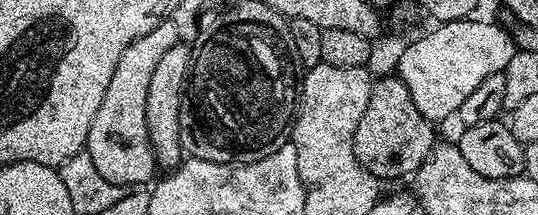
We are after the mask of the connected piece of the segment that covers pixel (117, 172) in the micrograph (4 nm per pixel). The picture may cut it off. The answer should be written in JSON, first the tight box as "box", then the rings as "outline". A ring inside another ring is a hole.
{"box":[85,18,180,189],"outline":[[[170,18],[157,25],[157,29],[149,29],[145,37],[137,37],[137,41],[133,41],[133,45],[129,45],[129,49],[121,53],[121,61],[117,61],[117,69],[113,69],[109,89],[105,89],[101,109],[97,109],[93,125],[89,125],[89,137],[85,148],[89,157],[93,157],[93,165],[97,165],[97,173],[101,173],[105,181],[113,181],[122,187],[135,189],[140,185],[150,184],[156,178],[155,149],[149,141],[145,121],[145,99],[157,61],[161,61],[163,54],[168,49],[173,49],[173,45],[178,42],[180,38],[177,25]]]}

